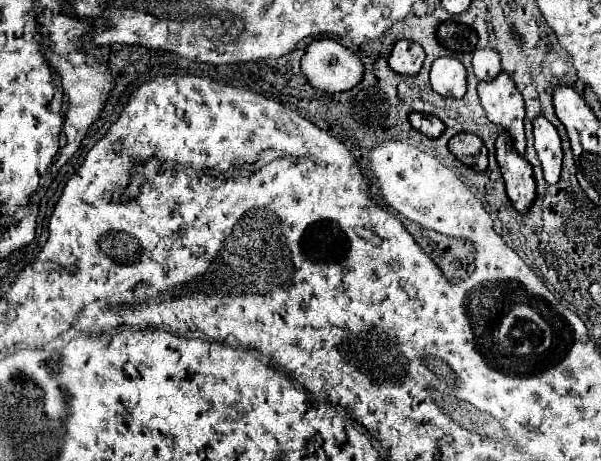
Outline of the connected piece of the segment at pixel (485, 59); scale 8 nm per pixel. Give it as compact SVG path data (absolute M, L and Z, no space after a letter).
M491 48L475 50L475 54L473 54L473 70L475 70L475 76L479 80L485 80L485 82L493 80L501 72L499 54L495 50L491 50Z

